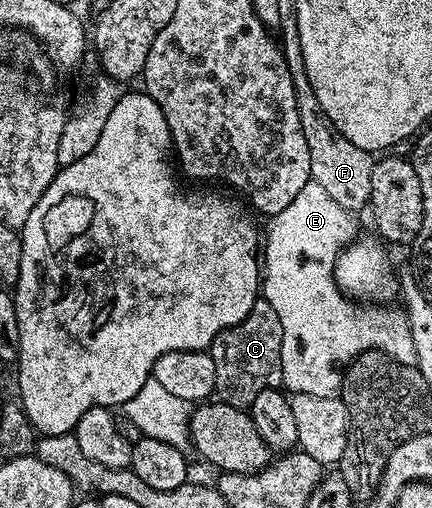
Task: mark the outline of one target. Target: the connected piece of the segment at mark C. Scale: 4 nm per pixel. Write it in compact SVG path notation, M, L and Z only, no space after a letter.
M264 298L257 299L239 323L220 332L211 342L217 375L216 395L232 408L248 409L263 390L280 389L283 384L282 346L283 326L279 322L278 309Z

